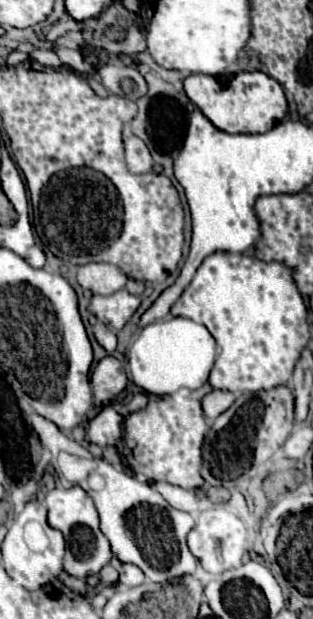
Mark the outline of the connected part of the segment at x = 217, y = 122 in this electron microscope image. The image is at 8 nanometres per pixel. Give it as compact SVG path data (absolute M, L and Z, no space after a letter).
M260 70L232 72L230 84L222 84L216 76L192 74L184 78L184 92L216 128L230 134L266 132L274 124L278 124L288 112L288 100L284 88L272 76Z

